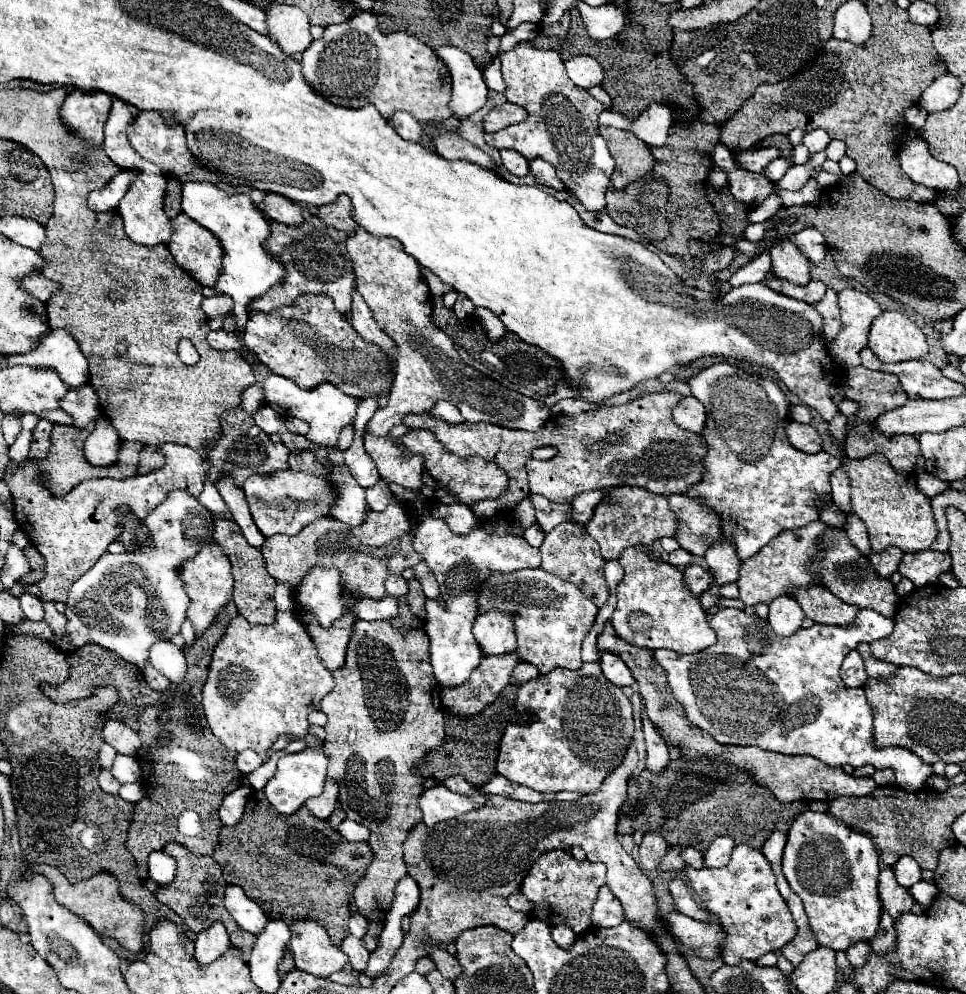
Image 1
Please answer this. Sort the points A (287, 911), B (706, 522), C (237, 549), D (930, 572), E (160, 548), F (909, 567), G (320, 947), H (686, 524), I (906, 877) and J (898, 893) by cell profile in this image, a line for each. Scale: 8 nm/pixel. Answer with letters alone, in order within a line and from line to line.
A
B H
C
D F
E
G
I
J

